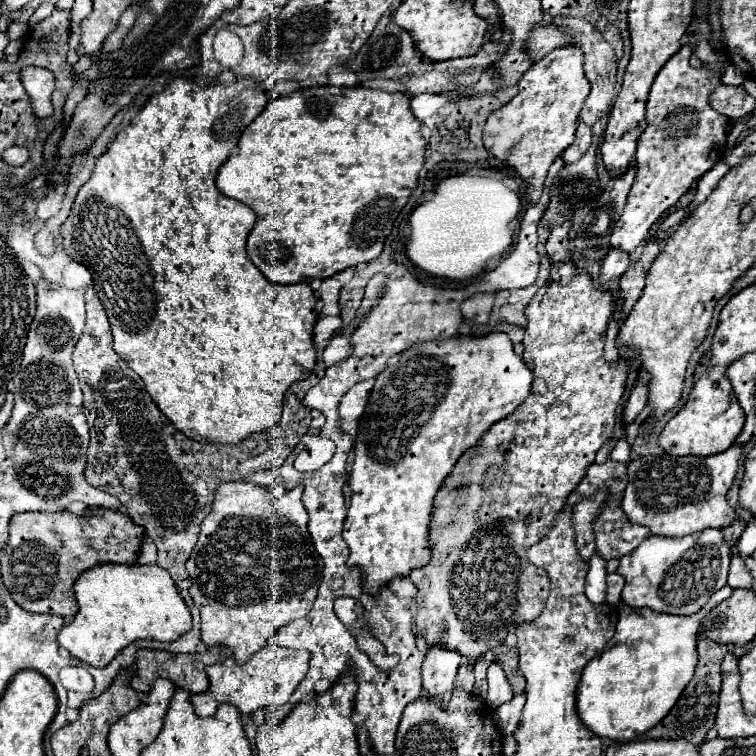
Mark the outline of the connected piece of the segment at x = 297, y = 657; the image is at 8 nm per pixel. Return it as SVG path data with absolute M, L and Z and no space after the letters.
M264 647L260 649L246 665L236 665L236 661L230 657L222 663L216 663L212 667L206 667L206 673L210 677L210 691L192 695L190 703L196 709L198 717L210 717L216 713L218 705L230 703L238 709L240 715L250 715L264 707L280 707L288 703L290 695L298 687L298 683L304 679L308 671L308 653L306 651L294 651L286 647Z

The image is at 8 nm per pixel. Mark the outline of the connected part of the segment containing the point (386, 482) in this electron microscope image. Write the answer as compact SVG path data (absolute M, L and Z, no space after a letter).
M490 333L484 337L462 337L458 335L456 339L436 339L436 341L426 341L422 343L418 349L408 349L400 355L396 365L390 365L388 369L384 369L374 383L374 389L370 393L366 411L360 419L360 427L358 427L358 435L354 441L354 465L352 465L352 473L350 473L350 487L352 487L352 497L350 497L350 507L348 507L348 517L344 521L344 541L350 547L350 557L348 557L348 567L358 567L360 575L362 575L362 587L364 593L378 597L380 589L384 585L388 585L392 579L396 577L406 577L410 575L410 571L418 569L418 567L426 567L430 563L432 551L430 551L430 519L432 519L432 507L434 507L434 497L436 493L442 489L446 477L452 473L456 461L460 459L460 455L474 447L482 435L500 419L508 417L528 395L530 395L530 387L532 387L532 371L526 367L526 363L514 353L512 341L508 339L506 333Z

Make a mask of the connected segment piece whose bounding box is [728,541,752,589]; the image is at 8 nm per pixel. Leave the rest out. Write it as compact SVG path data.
M738 541L732 547L732 563L730 563L728 585L732 585L732 589L738 589L738 587L746 587L748 589L752 585L752 575L750 575L750 569L744 565L744 559L740 557Z

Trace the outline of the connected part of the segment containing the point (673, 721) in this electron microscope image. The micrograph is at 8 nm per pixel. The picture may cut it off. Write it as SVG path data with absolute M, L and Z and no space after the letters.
M704 637L698 639L698 665L696 665L696 673L694 673L692 681L688 683L688 687L684 689L684 693L680 695L680 699L672 707L672 711L656 727L652 727L644 737L650 737L650 739L656 739L656 737L666 737L666 739L686 737L694 745L700 745L704 741L706 733L714 725L718 695L720 695L720 685L722 685L720 663L722 663L726 653L728 653L728 649L724 645L720 645L716 641L710 641L710 639L704 639Z

